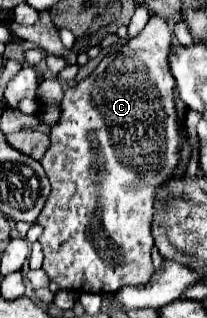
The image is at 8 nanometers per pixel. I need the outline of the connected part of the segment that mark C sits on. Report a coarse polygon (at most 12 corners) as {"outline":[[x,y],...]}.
{"outline":[[150,16],[64,92],[42,270],[154,274],[154,192],[188,140]]}

